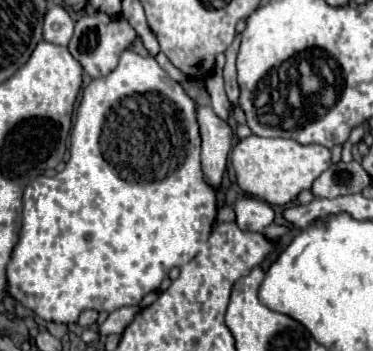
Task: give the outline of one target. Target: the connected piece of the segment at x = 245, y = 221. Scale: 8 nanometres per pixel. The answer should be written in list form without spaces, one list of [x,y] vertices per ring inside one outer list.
[[[244,197],[236,201],[236,223],[242,231],[264,231],[274,221],[274,211],[266,201]]]

